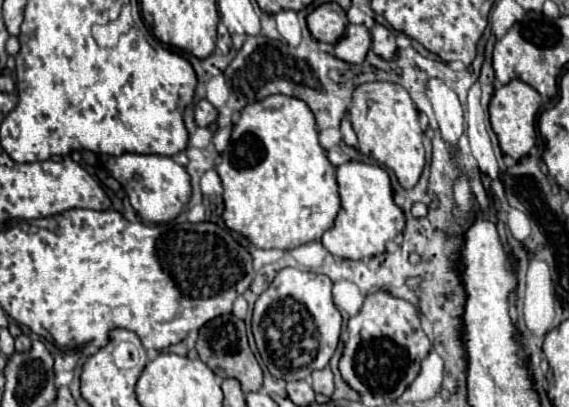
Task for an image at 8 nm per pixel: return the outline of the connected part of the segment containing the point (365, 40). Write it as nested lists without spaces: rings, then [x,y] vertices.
[[[348,25],[342,39],[332,47],[332,55],[346,63],[362,63],[370,43],[370,31],[364,25]]]

